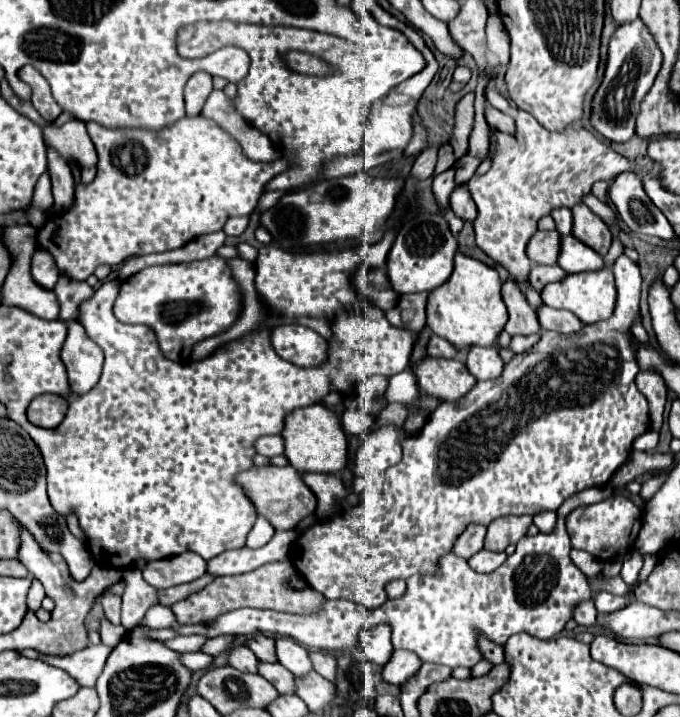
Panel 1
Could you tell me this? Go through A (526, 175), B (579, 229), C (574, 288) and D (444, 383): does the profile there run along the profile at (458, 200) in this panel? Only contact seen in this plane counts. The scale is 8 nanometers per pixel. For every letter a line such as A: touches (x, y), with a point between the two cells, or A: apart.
A: touches (473, 201)
B: apart
C: apart
D: apart

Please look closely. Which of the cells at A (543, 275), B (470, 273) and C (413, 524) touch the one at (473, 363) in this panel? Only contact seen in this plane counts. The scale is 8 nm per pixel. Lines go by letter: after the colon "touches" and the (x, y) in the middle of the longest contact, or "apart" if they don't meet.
A: apart
B: touches (480, 346)
C: touches (496, 377)

